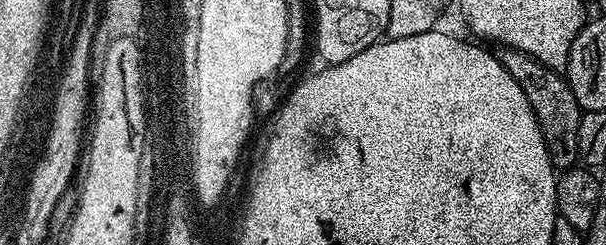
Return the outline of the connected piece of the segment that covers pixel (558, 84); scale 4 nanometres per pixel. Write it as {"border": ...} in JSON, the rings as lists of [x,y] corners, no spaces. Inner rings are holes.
{"border":[[[505,50],[500,53],[499,63],[511,74],[515,82],[519,82],[521,93],[527,94],[527,102],[531,102],[531,110],[539,122],[539,130],[543,134],[543,142],[547,146],[547,154],[553,167],[568,170],[578,167],[579,154],[579,122],[583,109],[571,90],[568,79],[560,71],[543,66],[529,56],[519,52]]]}

